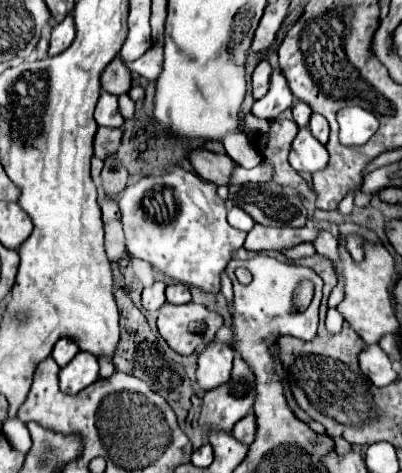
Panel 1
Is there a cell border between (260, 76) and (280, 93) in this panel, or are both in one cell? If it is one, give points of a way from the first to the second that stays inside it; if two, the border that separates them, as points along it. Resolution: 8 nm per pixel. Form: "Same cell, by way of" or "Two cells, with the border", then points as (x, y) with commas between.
Two cells, with the border (256, 100), (259, 100), (261, 97), (264, 97), (265, 93), (268, 91), (269, 79), (273, 70), (273, 64)

